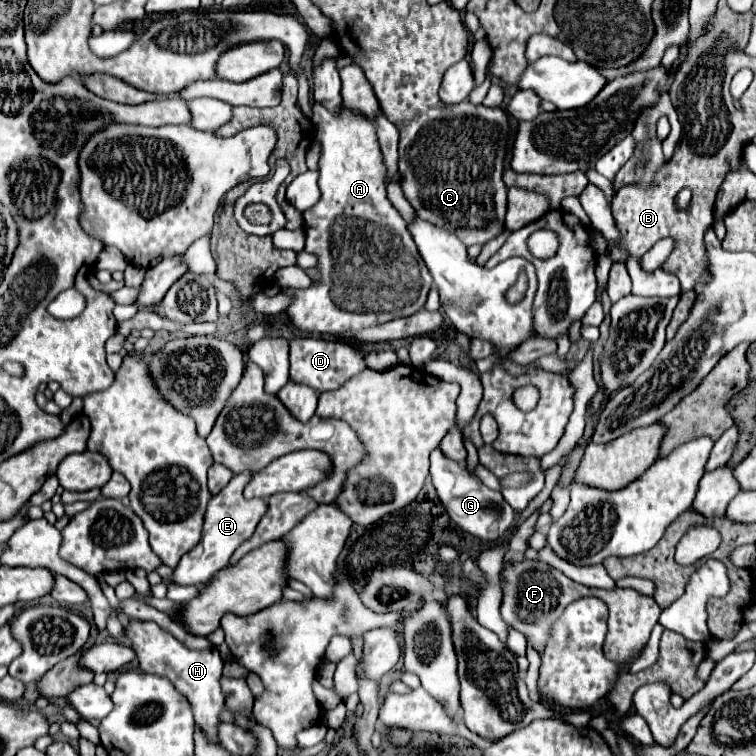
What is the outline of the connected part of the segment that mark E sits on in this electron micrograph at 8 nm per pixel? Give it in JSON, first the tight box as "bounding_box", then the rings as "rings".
{"bounding_box":[172,470,268,586],"rings":[[[244,470],[242,474],[236,474],[220,494],[212,496],[212,502],[208,502],[208,510],[206,510],[202,538],[196,548],[192,548],[188,554],[180,558],[178,566],[174,568],[172,582],[196,584],[196,586],[210,582],[216,576],[216,572],[228,566],[228,558],[234,554],[234,550],[254,534],[258,522],[268,512],[268,504],[262,498],[246,500],[242,496],[242,490],[250,482],[250,478],[252,478],[252,470]]]}

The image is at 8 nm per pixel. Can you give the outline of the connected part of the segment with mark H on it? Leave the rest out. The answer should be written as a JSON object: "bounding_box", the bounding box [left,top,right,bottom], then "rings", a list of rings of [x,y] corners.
{"bounding_box":[126,620,224,740],"rings":[[[130,620],[126,624],[126,636],[132,642],[132,648],[136,650],[138,662],[142,672],[146,674],[156,674],[168,678],[174,688],[190,702],[192,714],[196,724],[214,740],[216,738],[216,726],[218,726],[218,714],[224,710],[222,702],[222,692],[220,692],[220,676],[222,676],[222,658],[216,648],[206,648],[206,650],[190,650],[181,642],[178,642],[170,632],[162,630],[156,622],[140,622],[140,620]]]}

